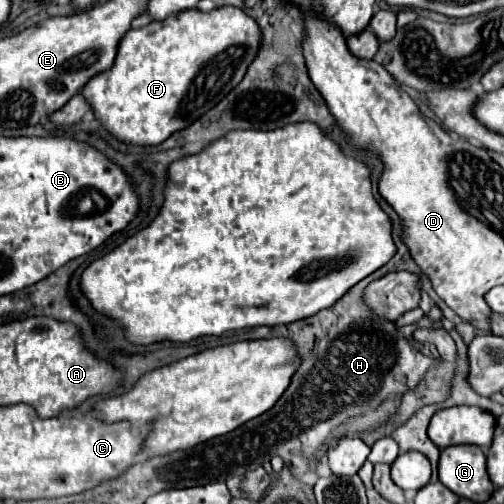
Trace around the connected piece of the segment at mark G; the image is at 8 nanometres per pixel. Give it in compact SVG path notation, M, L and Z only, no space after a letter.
M454 445L440 453L438 477L458 497L470 501L486 501L494 493L494 485L486 473L486 457L476 445Z

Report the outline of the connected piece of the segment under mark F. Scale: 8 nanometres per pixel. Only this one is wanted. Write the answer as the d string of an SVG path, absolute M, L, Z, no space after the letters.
M228 5L212 11L186 9L178 15L166 17L162 23L148 23L140 29L130 29L118 47L112 69L92 77L82 89L82 95L96 111L102 125L120 141L132 145L158 145L172 133L192 125L244 79L248 65L258 53L260 41L262 35L258 23L238 7Z

